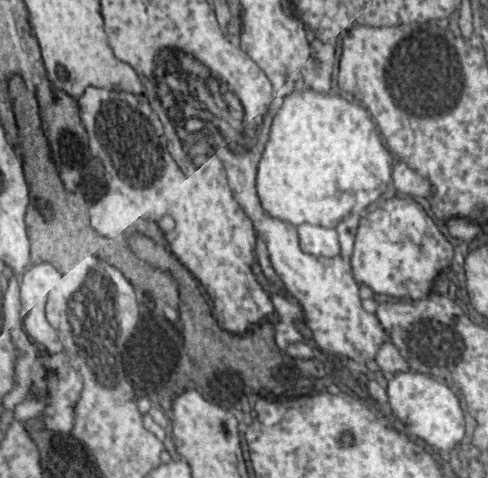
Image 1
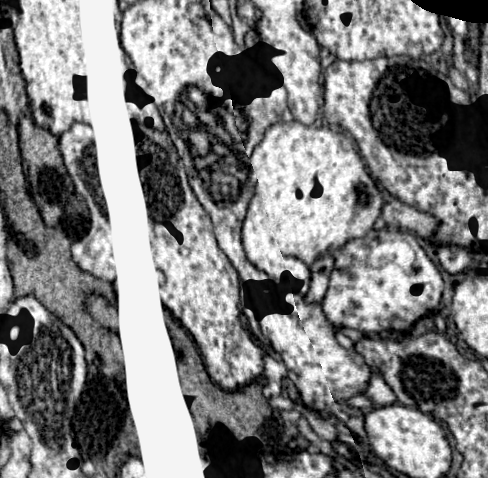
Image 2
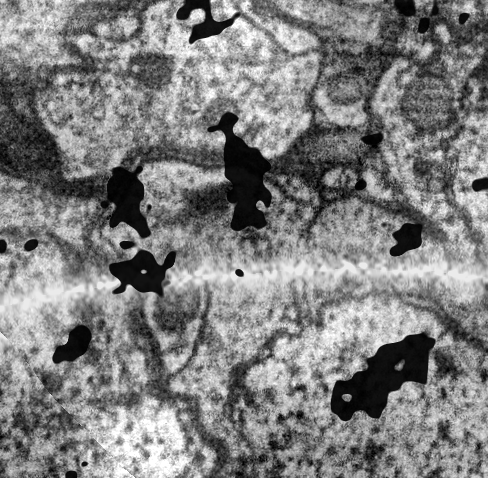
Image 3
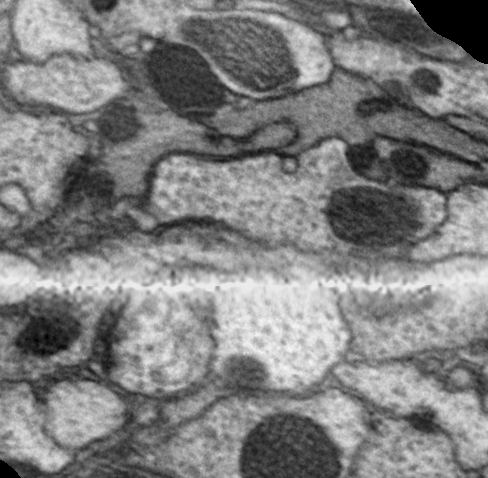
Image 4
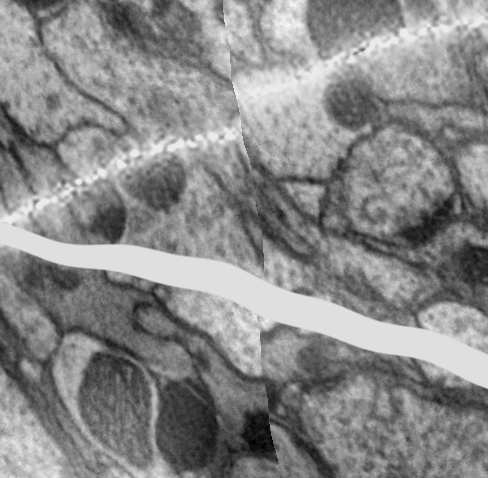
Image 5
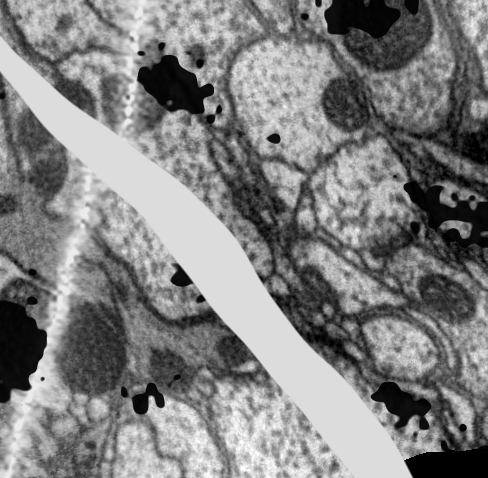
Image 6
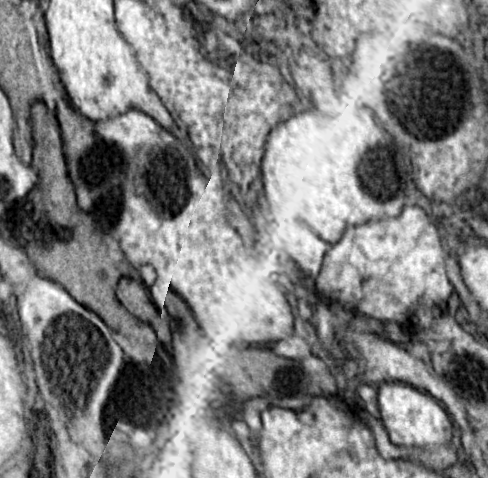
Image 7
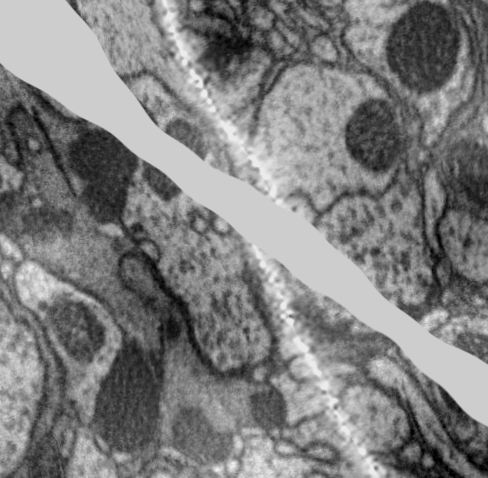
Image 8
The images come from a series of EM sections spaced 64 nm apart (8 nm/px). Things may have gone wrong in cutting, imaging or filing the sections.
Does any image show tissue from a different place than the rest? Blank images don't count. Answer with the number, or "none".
3

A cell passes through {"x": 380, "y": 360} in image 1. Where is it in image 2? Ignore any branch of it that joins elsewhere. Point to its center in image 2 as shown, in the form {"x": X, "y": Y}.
{"x": 376, "y": 391}

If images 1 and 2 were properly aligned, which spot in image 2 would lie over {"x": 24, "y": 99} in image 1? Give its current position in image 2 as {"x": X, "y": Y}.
{"x": 5, "y": 134}

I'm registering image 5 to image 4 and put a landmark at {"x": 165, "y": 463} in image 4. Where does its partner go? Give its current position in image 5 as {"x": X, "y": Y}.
{"x": 469, "y": 85}

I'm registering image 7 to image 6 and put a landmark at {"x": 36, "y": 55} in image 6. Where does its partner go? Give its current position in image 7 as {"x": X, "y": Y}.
{"x": 77, "y": 110}

